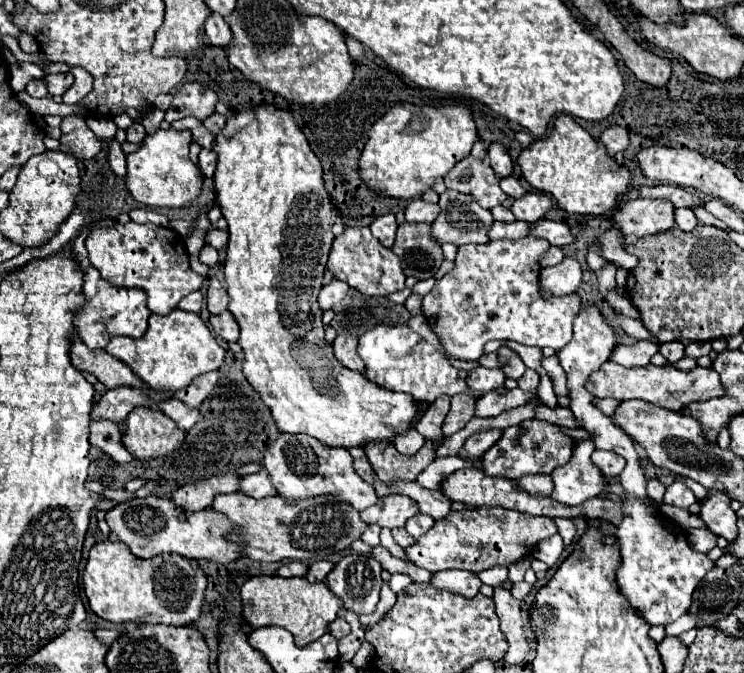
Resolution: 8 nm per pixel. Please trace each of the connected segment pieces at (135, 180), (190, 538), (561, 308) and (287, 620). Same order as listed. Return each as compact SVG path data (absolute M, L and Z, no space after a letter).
M158 129L156 133L146 135L142 147L136 153L126 155L126 189L130 191L130 195L148 207L178 209L190 205L202 193L202 173L188 157L190 141L190 131Z
M144 497L132 499L128 503L114 505L106 511L106 523L110 531L124 541L130 551L140 559L150 559L160 553L178 553L190 559L210 559L216 563L228 563L238 559L242 553L236 545L228 543L222 533L228 531L232 525L230 521L212 509L204 511L184 511L176 507L168 497Z
M536 237L458 247L454 269L438 279L422 301L422 313L440 337L446 357L478 361L484 345L492 339L552 347L554 351L572 339L572 323L582 309L580 297L576 293L560 297L542 297L538 293L540 259L548 249L548 241Z
M256 575L250 577L242 589L242 617L244 621L258 629L266 625L276 625L294 635L298 647L304 647L326 633L326 625L336 619L342 603L326 587L326 583L310 583L306 577L278 577L278 575Z

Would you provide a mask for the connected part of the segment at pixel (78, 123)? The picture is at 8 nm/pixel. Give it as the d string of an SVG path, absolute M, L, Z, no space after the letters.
M70 115L60 123L60 151L76 159L92 159L100 151L98 137L86 125L86 115Z

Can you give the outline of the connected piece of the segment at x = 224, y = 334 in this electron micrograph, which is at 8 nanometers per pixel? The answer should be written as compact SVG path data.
M224 311L220 315L210 315L210 325L224 341L238 341L240 329L238 329L236 319L228 311Z

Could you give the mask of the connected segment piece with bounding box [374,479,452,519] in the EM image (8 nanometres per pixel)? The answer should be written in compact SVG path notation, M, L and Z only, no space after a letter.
M374 481L374 489L378 493L378 497L384 497L388 493L400 493L400 495L408 495L414 501L418 501L420 505L420 513L426 513L434 519L442 519L444 515L450 513L452 501L448 497L444 497L442 491L428 491L424 487L420 487L416 481L398 481L392 487L384 485L382 481Z

